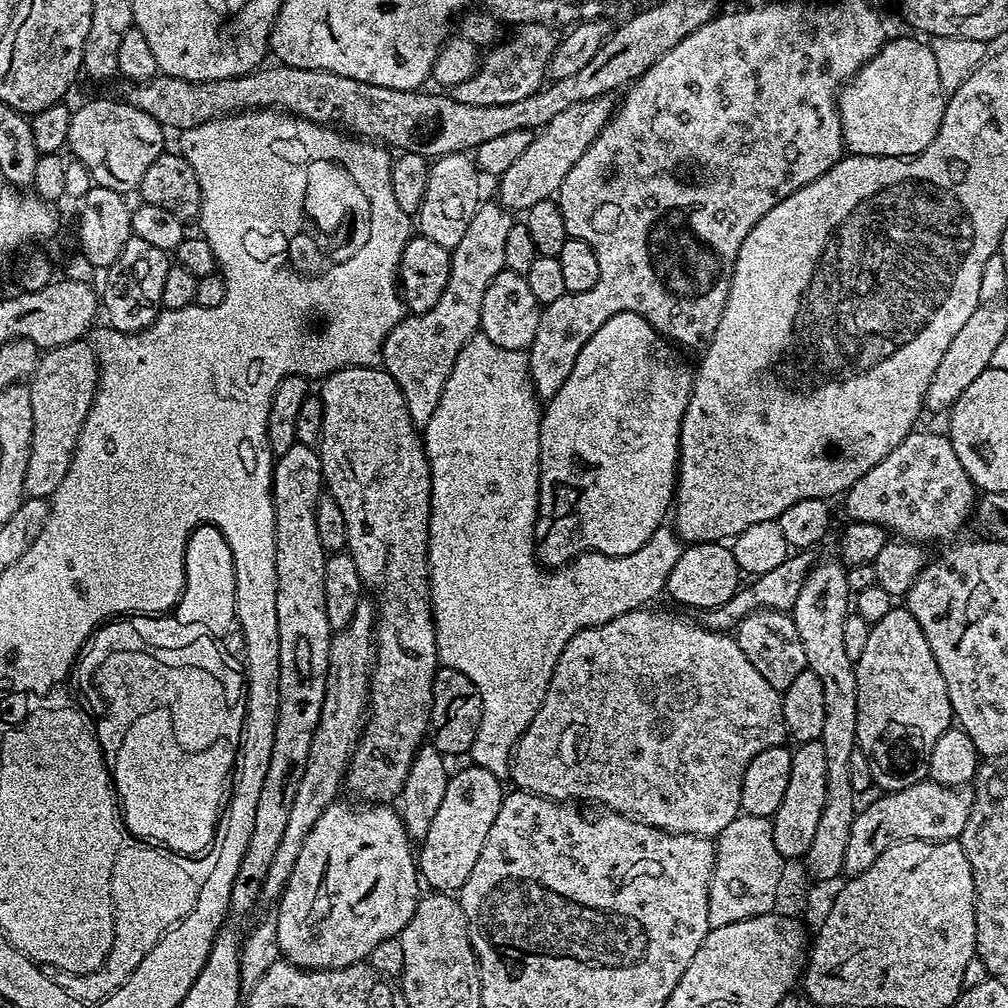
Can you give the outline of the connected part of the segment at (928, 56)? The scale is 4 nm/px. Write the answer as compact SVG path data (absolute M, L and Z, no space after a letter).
M908 36L889 39L880 47L880 52L874 54L874 58L862 65L839 89L840 125L844 147L849 153L858 156L911 158L924 152L926 146L934 142L944 117L946 93L938 82L938 66L934 63L931 43L920 40L911 40Z

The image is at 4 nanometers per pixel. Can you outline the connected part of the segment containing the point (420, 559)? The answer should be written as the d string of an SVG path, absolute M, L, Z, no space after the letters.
M383 367L374 368L340 368L329 376L323 377L324 384L318 389L318 395L324 404L324 432L320 435L318 451L322 462L322 474L326 485L327 495L342 506L342 518L346 518L348 527L348 555L354 558L354 566L360 575L360 581L364 583L369 593L376 595L374 615L376 626L374 629L374 663L370 669L368 681L368 699L370 701L366 709L366 723L363 725L360 738L356 742L356 749L352 757L348 759L348 771L346 773L346 788L356 796L361 796L364 802L388 802L399 797L404 790L404 783L410 774L410 768L418 750L425 743L426 733L430 728L430 713L432 711L432 687L436 677L436 669L440 664L440 655L436 645L436 617L432 614L432 590L430 587L430 573L428 571L428 523L432 513L432 465L428 455L424 452L424 441L418 431L418 425L410 418L410 410L406 406L406 398L402 398L402 390L398 382Z

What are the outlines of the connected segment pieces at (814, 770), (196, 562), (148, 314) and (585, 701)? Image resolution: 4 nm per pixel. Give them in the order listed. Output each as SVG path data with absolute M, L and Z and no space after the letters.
M811 740L800 744L792 753L790 762L790 782L786 786L786 794L782 797L782 806L778 806L776 815L771 817L774 846L781 858L788 856L807 857L810 846L814 842L814 830L818 830L818 818L822 818L822 810L826 803L826 750L822 750L819 740Z
M200 524L188 536L184 551L184 589L174 608L174 618L186 625L201 625L212 636L223 638L236 624L236 567L233 564L233 551L220 528L212 524Z
M133 236L122 246L122 254L106 270L108 285L102 288L102 308L108 311L107 323L120 332L141 332L149 328L158 315L162 286L170 266L169 253L145 239Z
M651 607L635 608L633 612L622 614L618 618L614 618L610 622L606 622L602 626L594 628L583 628L574 636L566 646L566 650L562 650L562 654L556 663L554 674L548 683L546 694L542 698L539 710L534 714L534 718L530 722L530 726L516 743L516 751L512 753L512 767L510 769L510 780L513 780L517 789L525 792L537 792L539 796L548 796L552 800L561 802L581 802L580 800L593 800L593 805L603 806L605 809L620 812L624 816L631 816L633 820L640 820L644 824L649 824L655 828L662 828L665 832L685 832L688 836L706 836L715 838L719 836L722 830L726 830L726 826L730 826L730 822L734 822L734 818L741 815L740 811L740 795L742 794L742 778L746 774L746 766L750 766L750 762L754 762L754 758L758 758L758 754L762 754L762 750L770 750L771 748L779 748L789 739L788 727L784 721L784 701L781 693L774 690L774 686L770 686L770 682L766 682L766 678L762 678L762 674L758 674L758 670L754 670L754 666L750 666L750 658L746 658L746 654L742 654L742 650L738 646L738 642L731 635L722 632L713 632L710 628L705 628L703 623L696 622L691 624L688 620L679 620L676 616L671 616L668 612L651 612Z

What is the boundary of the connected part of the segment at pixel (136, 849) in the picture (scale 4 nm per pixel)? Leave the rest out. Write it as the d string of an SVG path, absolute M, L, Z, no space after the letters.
M152 842L125 843L118 858L114 858L114 874L110 874L110 894L114 906L114 940L106 962L102 962L102 966L98 970L81 976L70 974L66 970L58 970L54 966L43 966L46 978L50 978L55 984L62 986L62 990L66 990L66 994L70 994L70 998L79 1000L84 1006L88 1006L88 1004L98 1006L107 996L114 994L114 990L122 987L130 978L130 974L134 974L134 970L138 970L142 958L146 958L146 954L150 954L150 950L154 950L154 946L158 946L161 938L184 920L186 914L190 914L190 910L198 898L200 880L197 877L194 878L184 868L184 860L185 857L181 853L173 852L171 848L157 846Z

